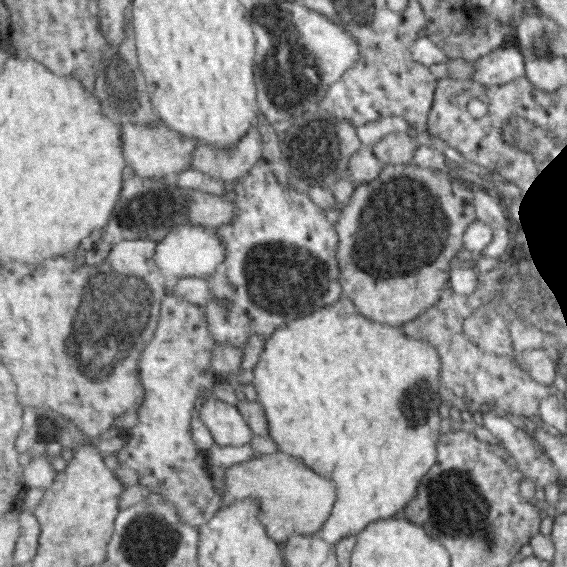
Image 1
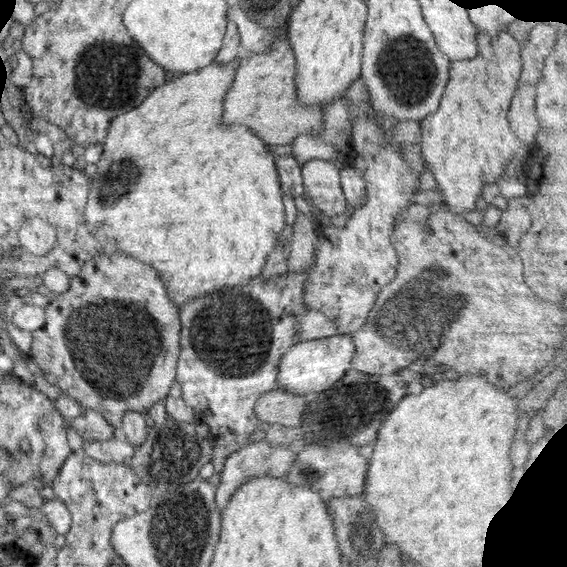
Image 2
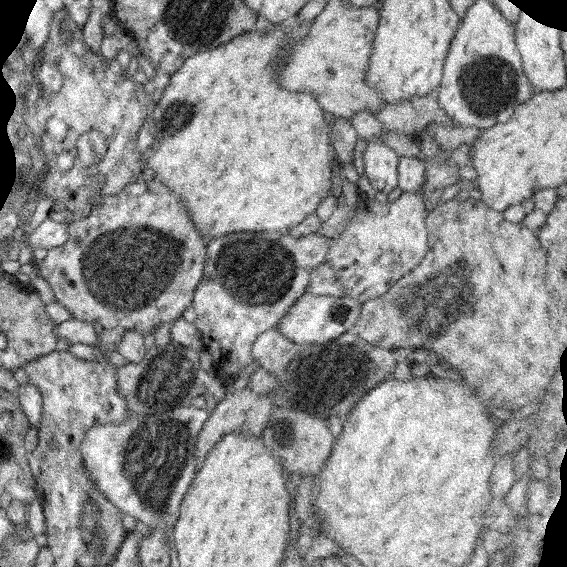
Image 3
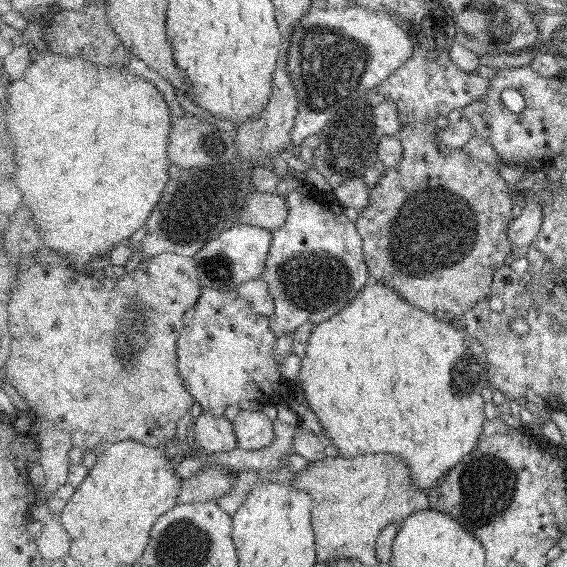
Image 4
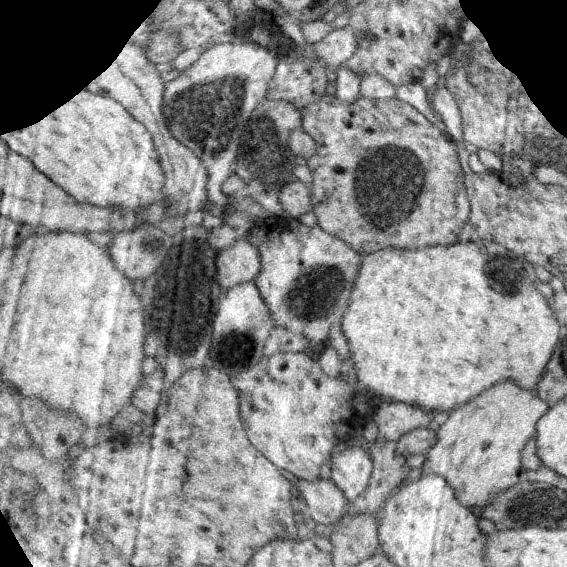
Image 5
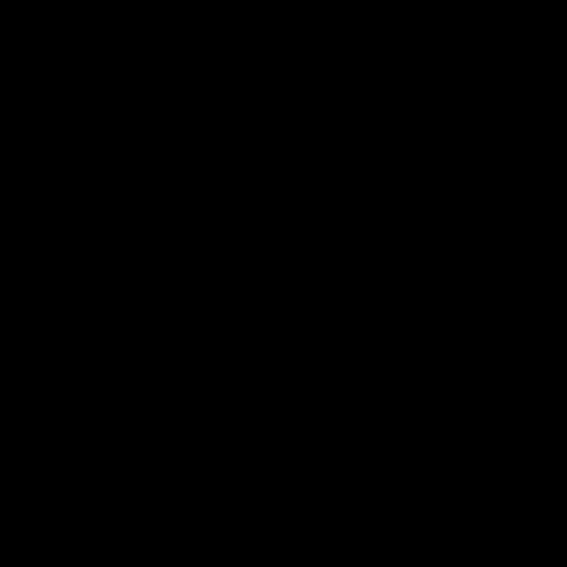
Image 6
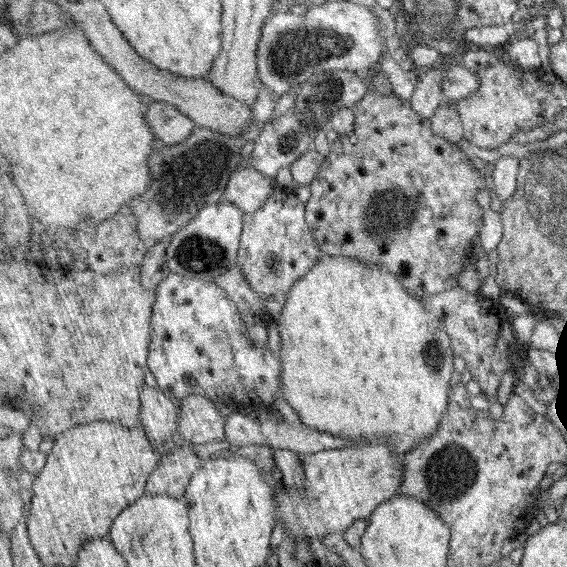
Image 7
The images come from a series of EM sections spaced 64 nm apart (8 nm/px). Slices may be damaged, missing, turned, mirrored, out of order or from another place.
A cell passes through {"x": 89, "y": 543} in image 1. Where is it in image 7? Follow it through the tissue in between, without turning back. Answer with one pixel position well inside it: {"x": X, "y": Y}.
{"x": 93, "y": 474}

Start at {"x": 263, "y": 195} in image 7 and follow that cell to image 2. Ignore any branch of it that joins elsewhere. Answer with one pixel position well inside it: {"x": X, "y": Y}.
{"x": 285, "y": 409}

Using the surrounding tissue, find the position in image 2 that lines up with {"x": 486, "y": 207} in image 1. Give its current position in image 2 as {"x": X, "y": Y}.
{"x": 25, "y": 341}

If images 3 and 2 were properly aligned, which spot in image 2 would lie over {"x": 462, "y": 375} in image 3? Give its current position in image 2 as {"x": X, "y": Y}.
{"x": 464, "y": 372}

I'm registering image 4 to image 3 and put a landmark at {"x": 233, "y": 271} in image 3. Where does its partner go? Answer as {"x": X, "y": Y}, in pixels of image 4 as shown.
{"x": 335, "y": 271}

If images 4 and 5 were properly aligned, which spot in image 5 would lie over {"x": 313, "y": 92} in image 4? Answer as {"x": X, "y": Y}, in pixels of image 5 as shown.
{"x": 205, "y": 146}

